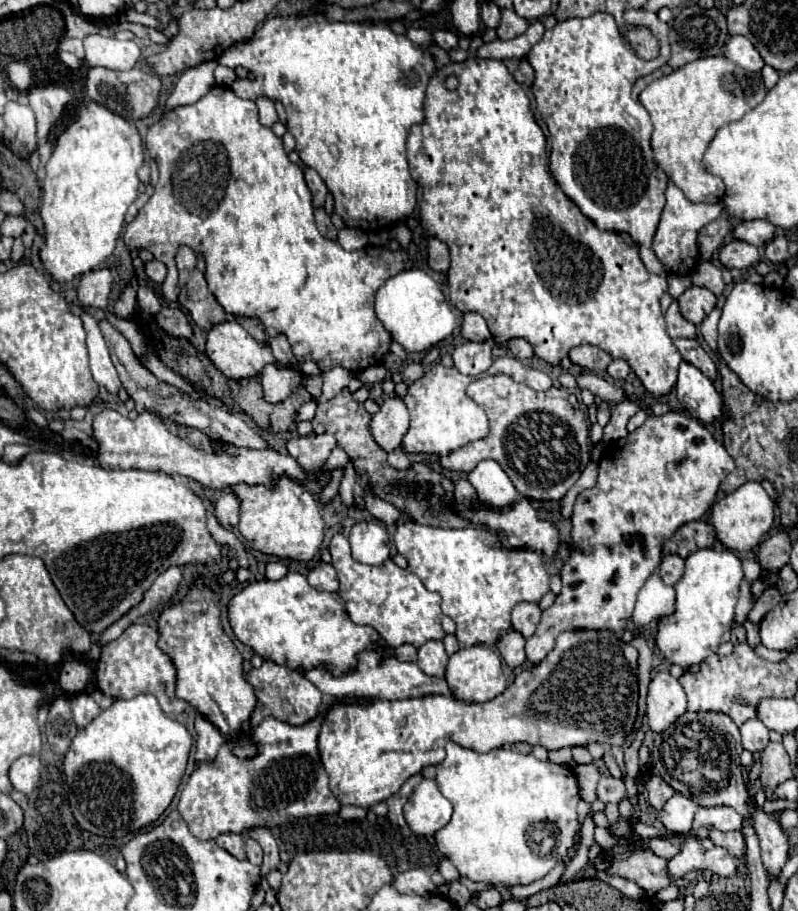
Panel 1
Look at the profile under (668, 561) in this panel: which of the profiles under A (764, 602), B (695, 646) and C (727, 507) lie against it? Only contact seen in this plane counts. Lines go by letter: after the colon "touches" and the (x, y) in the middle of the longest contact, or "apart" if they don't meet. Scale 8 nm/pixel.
A: apart
B: touches (682, 574)
C: apart

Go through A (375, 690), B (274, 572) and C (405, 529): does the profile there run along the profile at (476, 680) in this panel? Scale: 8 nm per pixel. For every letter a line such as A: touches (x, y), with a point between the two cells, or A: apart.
A: touches (448, 685)
B: apart
C: touches (478, 644)

